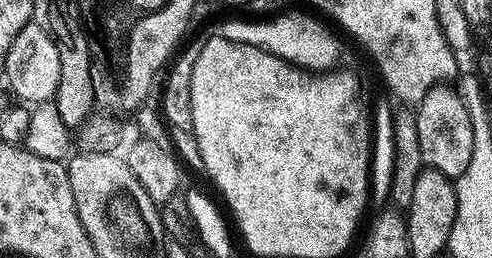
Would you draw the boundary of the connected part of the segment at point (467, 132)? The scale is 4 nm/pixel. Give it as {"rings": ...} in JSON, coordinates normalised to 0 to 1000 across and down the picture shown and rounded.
{"rings":[[[913,341],[878,345],[850,403],[841,442],[862,643],[902,671],[907,686],[931,694],[945,647],[953,647],[953,616],[961,605],[961,484],[953,477],[953,430],[939,372]]]}

